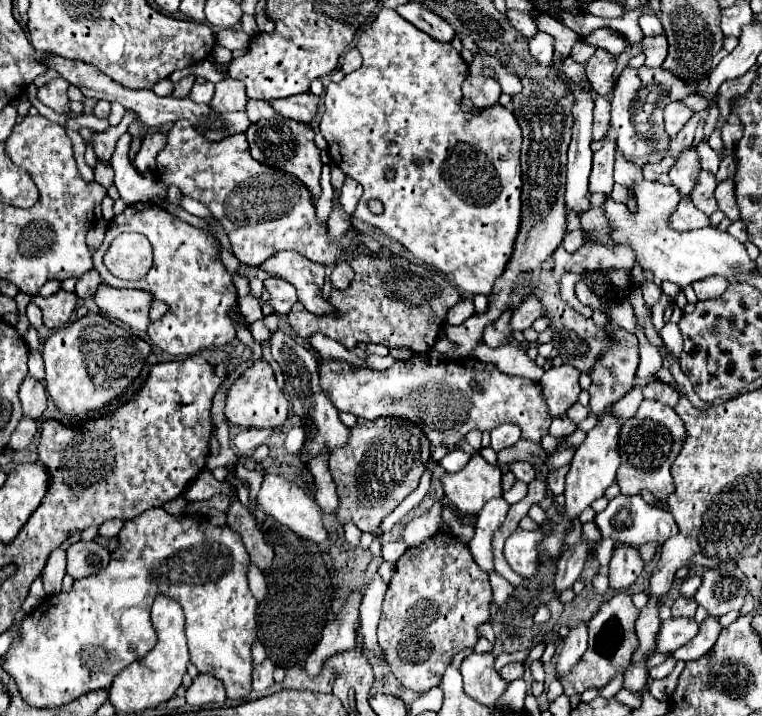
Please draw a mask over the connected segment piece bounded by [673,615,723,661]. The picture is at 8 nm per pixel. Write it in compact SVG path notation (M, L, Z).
M709 615L701 627L699 627L699 633L689 641L685 643L683 647L679 647L677 651L673 651L673 657L675 659L681 659L681 661L695 661L695 659L701 659L705 653L711 651L711 647L715 645L717 637L719 637L719 631L721 631L721 623L719 623L719 617L713 617Z

